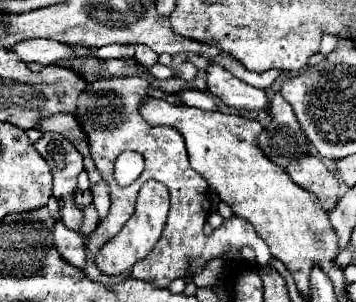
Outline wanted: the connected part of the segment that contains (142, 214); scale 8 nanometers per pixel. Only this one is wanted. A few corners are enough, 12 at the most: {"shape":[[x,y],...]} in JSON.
{"shape":[[140,188],[134,216],[96,256],[100,272],[122,274],[160,240],[168,190]]}

